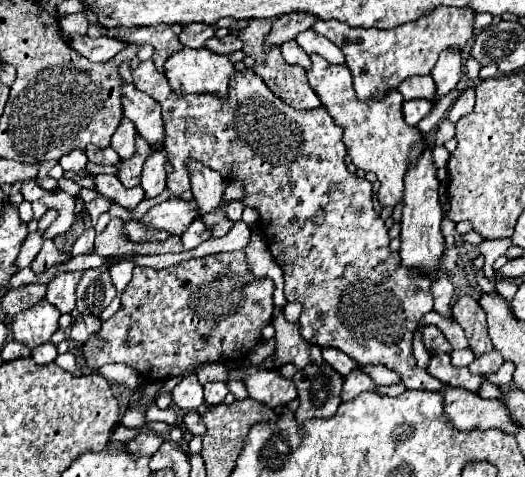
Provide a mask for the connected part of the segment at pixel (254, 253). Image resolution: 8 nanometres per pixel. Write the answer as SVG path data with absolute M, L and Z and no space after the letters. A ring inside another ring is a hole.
M253 232L251 242L245 248L245 254L247 254L247 260L249 260L249 268L257 278L271 278L275 282L273 300L275 300L277 308L283 308L287 304L287 300L283 296L283 270L279 268L279 264L271 256L261 234Z

